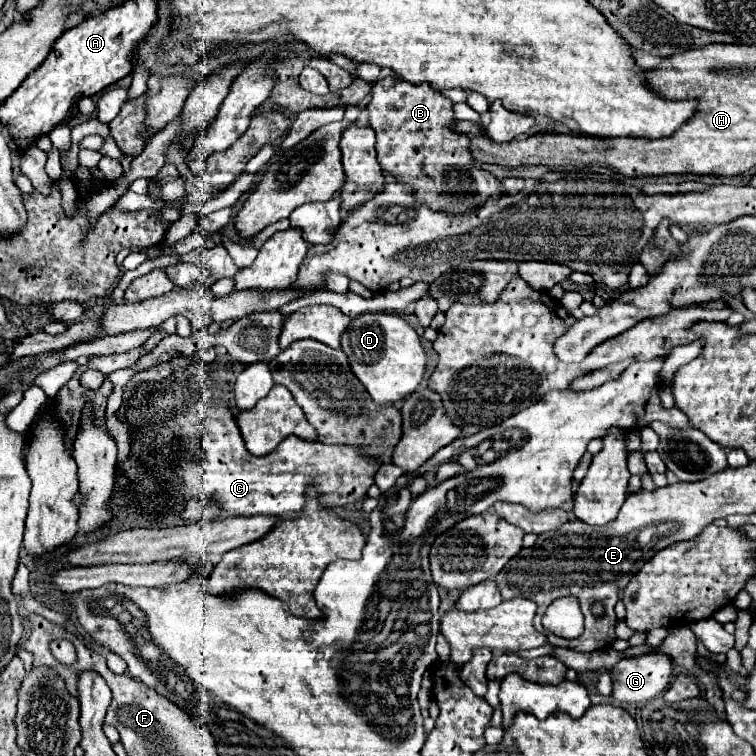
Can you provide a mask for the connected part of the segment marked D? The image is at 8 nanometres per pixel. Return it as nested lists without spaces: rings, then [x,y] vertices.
[[[368,312],[354,318],[342,336],[342,350],[376,404],[406,400],[422,382],[428,360],[416,330],[400,316],[384,312]]]

